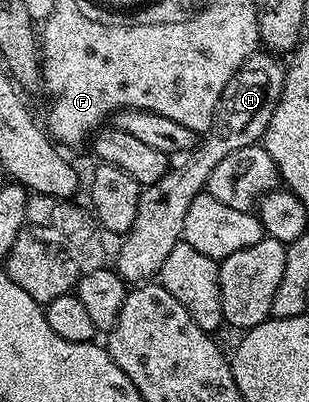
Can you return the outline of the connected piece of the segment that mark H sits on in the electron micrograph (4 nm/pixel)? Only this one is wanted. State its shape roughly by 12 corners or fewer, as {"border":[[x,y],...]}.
{"border":[[256,51],[229,79],[180,169],[143,189],[113,262],[158,278],[189,203],[229,151],[262,142],[287,78]]}

